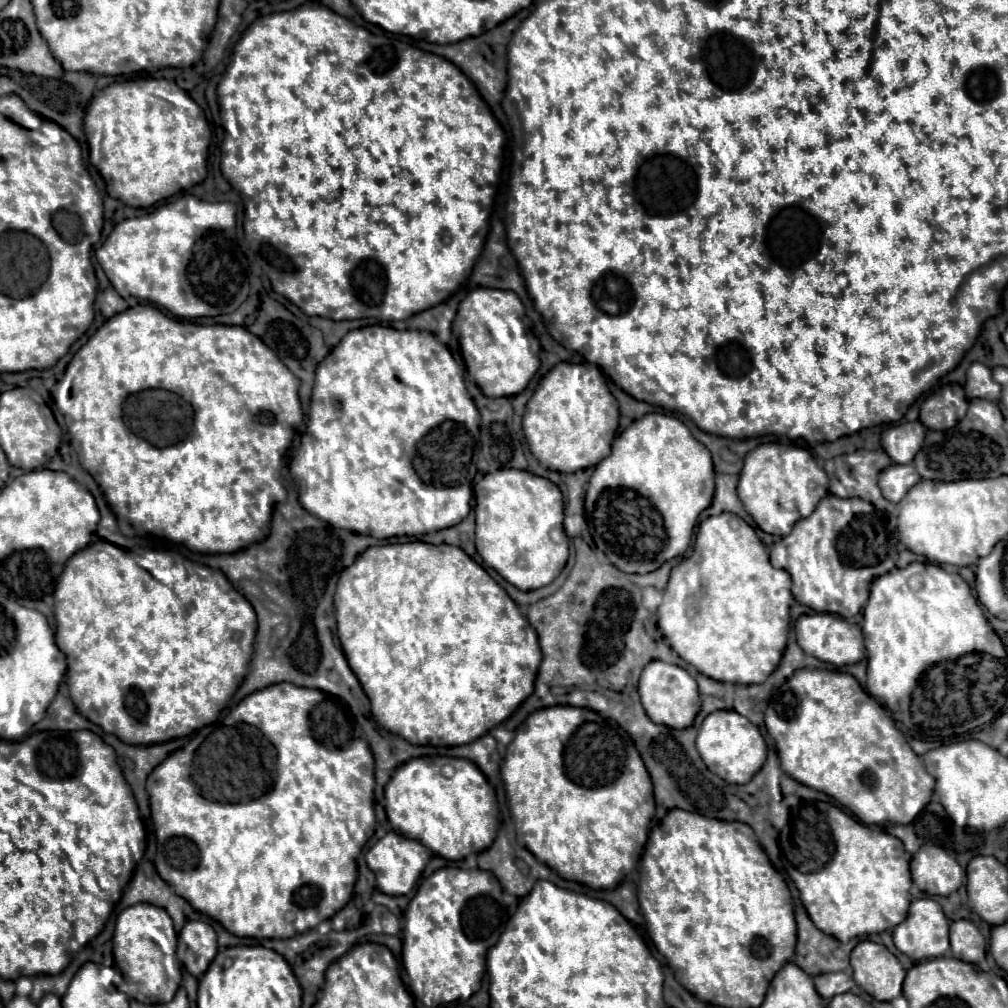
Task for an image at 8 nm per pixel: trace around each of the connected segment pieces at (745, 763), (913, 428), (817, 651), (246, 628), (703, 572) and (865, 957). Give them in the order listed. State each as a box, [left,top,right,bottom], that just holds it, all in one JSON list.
[[696,711,766,785],[882,421,926,463],[796,613,864,667],[54,541,256,745],[658,513,790,685],[850,941,906,1001]]

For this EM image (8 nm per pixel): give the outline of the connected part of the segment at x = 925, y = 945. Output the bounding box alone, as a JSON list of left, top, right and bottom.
[894,899,950,961]

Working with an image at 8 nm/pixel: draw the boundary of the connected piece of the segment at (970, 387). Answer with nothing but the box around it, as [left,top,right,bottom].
[964,363,1002,401]

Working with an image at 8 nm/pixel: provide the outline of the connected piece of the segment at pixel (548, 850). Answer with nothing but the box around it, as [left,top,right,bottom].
[500,705,654,889]

